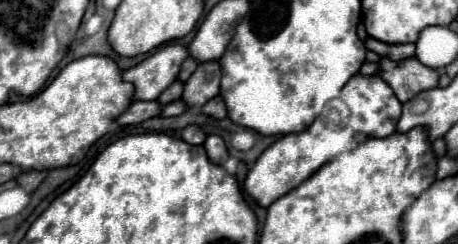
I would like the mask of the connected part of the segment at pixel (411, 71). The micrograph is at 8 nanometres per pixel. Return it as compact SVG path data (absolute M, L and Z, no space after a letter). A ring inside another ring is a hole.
M381 58L379 60L379 78L383 78L395 92L399 102L407 102L423 90L437 86L437 70L423 66L417 58L407 58L401 62Z

